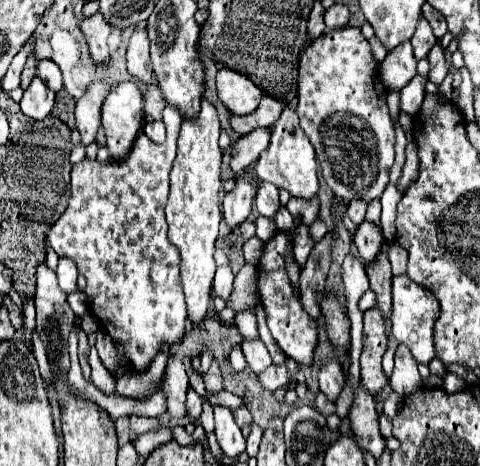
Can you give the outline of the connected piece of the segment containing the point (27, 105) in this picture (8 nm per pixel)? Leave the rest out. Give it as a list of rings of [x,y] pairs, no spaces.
[[[38,76],[30,82],[30,86],[24,92],[24,98],[20,100],[20,108],[28,118],[34,120],[44,120],[44,116],[48,116],[52,112],[54,106],[54,92],[44,84],[44,80],[40,80]]]

